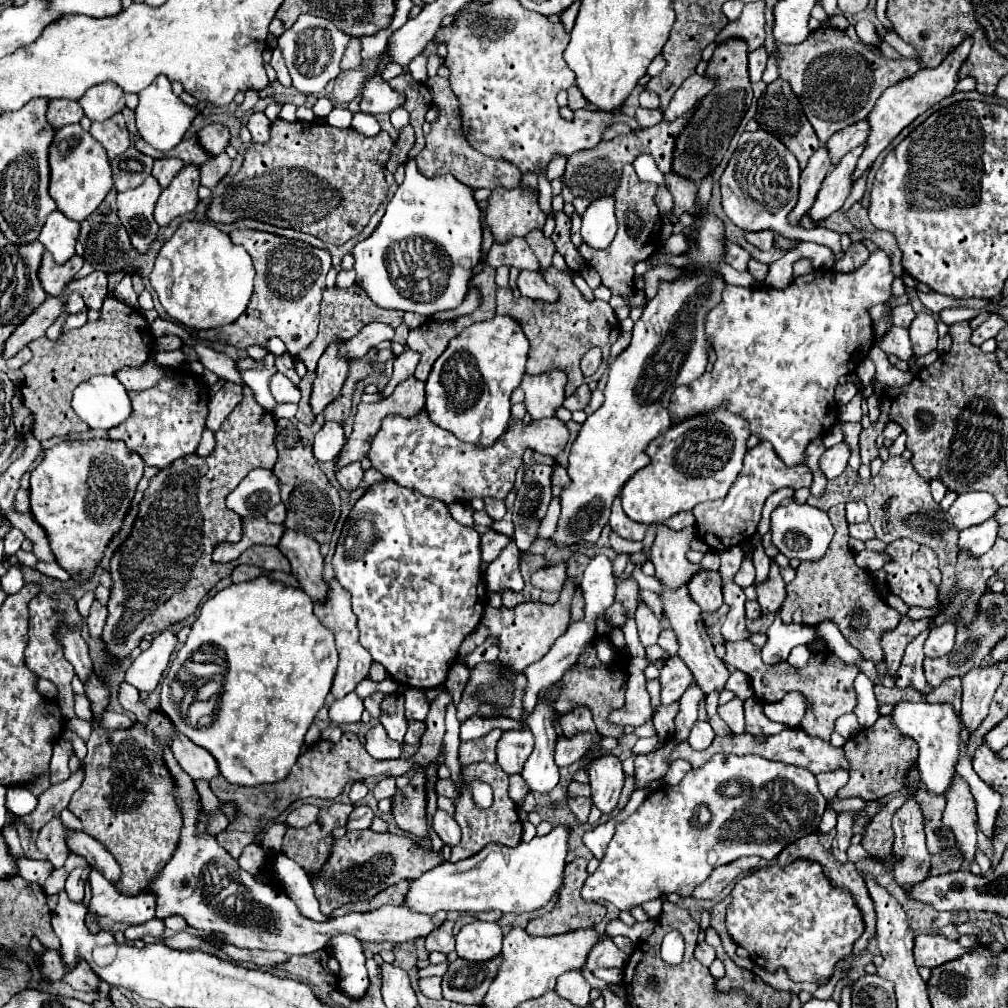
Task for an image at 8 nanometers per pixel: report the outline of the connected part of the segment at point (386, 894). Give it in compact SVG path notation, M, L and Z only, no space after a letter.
M403 879L401 883L395 883L393 887L381 891L379 895L375 895L369 901L359 901L359 903L351 903L351 905L339 907L335 911L335 915L345 915L349 911L373 911L373 909L377 909L381 905L403 905L405 903L405 895L409 891L409 885L411 885L411 881Z

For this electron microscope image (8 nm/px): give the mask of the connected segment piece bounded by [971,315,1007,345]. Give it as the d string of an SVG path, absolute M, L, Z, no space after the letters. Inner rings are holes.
M991 315L983 325L979 325L973 335L971 335L971 343L973 345L981 345L983 341L991 339L991 337L997 337L997 333L1007 327L1007 319L1001 317L1001 315Z

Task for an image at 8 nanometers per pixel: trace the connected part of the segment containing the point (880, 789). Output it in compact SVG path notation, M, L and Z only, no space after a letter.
M879 717L877 723L869 729L859 731L851 739L847 739L845 747L845 757L849 759L849 783L837 791L837 797L863 797L867 801L875 801L879 797L897 793L905 785L905 775L909 767L917 761L917 743L913 737L903 735L897 731L891 723L889 717Z

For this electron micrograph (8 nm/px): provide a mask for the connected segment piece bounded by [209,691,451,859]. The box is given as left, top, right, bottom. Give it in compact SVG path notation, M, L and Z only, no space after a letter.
M441 693L433 703L431 703L431 711L425 719L427 723L427 731L425 731L425 739L421 739L421 747L419 751L409 757L409 759L393 759L393 761L375 761L373 757L367 755L367 751L363 749L363 745L359 743L359 737L355 733L343 733L339 743L331 743L331 741L319 741L315 745L311 745L295 763L293 771L287 775L287 779L277 781L277 783L265 783L259 787L243 787L243 785L233 785L229 783L225 777L217 777L213 779L211 791L219 797L219 801L233 801L239 807L239 817L237 821L229 823L227 831L217 835L217 843L233 857L239 859L241 849L249 843L255 841L255 837L261 833L261 829L265 827L267 821L275 819L281 811L285 811L293 801L297 799L305 799L305 797L319 797L319 799L335 799L343 787L351 781L359 781L365 779L369 775L393 775L393 777L401 777L407 775L411 769L429 765L431 761L435 761L441 753L441 743L443 743L443 735L445 735L445 707L451 701L451 697L445 693Z

